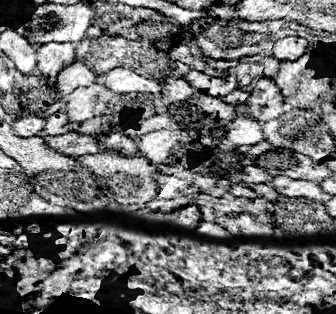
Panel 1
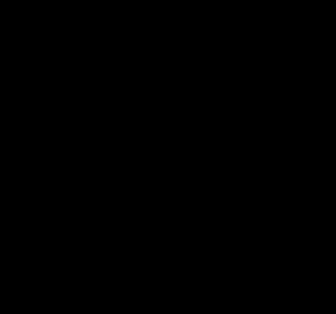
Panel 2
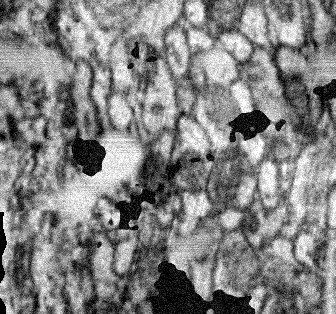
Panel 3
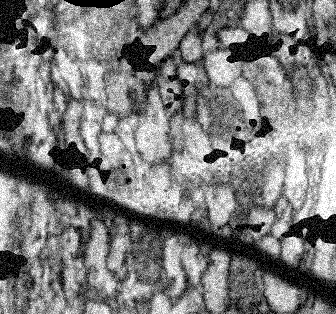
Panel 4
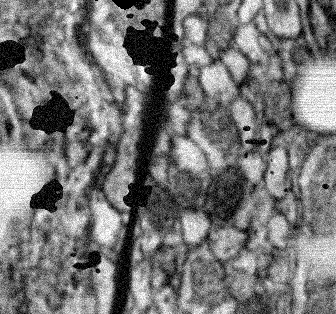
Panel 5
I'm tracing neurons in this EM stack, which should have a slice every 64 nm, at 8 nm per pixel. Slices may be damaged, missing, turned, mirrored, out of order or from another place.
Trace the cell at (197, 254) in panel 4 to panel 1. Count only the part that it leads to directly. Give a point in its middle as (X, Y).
(335, 183)

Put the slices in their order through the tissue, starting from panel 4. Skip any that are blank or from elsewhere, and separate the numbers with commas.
4, 3, 5, 1

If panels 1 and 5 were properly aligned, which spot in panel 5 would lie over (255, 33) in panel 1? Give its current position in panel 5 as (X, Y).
(326, 212)

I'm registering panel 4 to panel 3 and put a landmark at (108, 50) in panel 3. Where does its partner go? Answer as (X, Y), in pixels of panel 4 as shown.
(104, 90)

